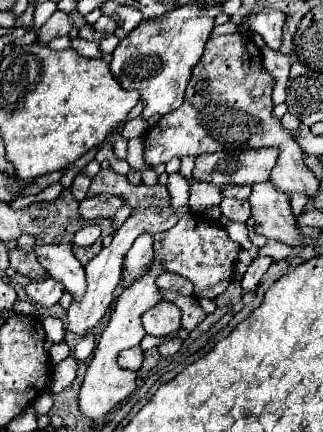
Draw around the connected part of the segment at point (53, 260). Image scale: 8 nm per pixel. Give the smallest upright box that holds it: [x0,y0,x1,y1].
[35,245,85,299]

